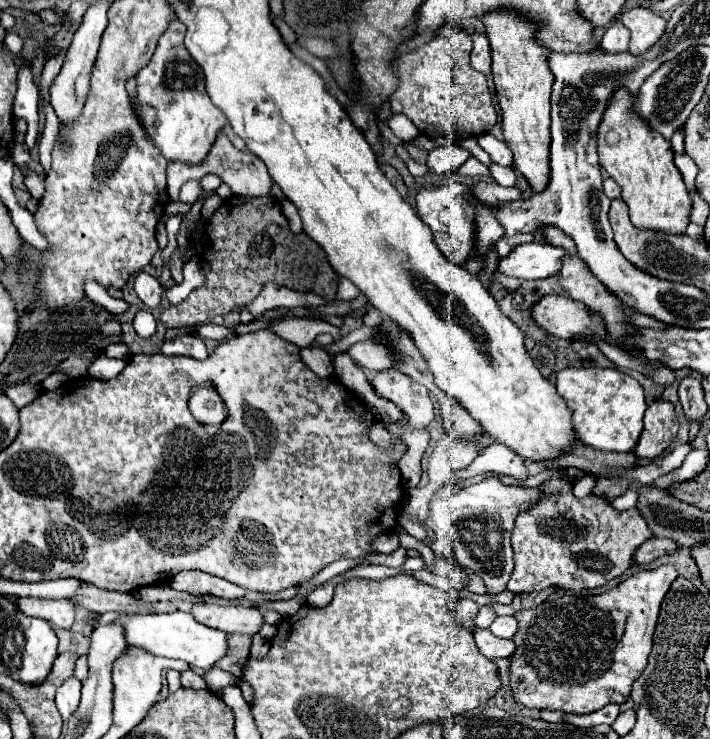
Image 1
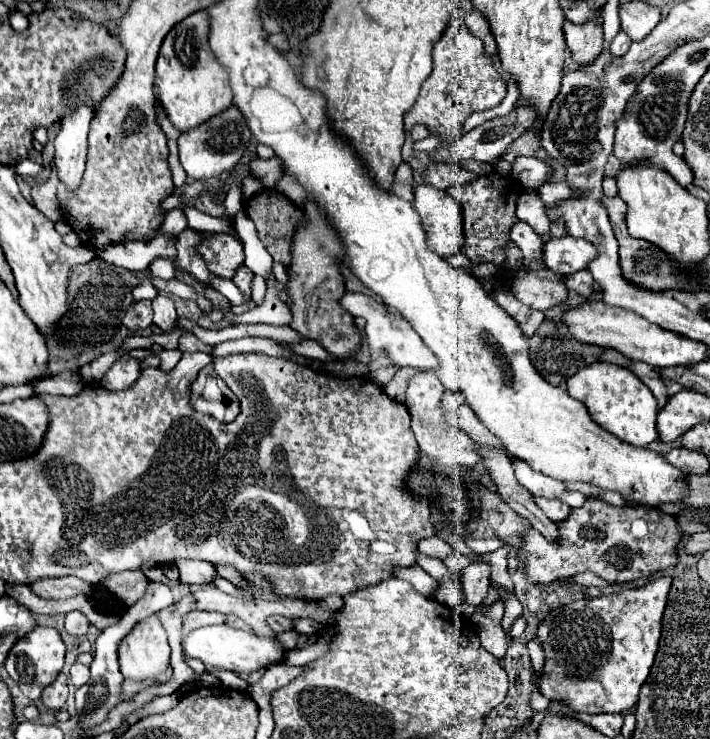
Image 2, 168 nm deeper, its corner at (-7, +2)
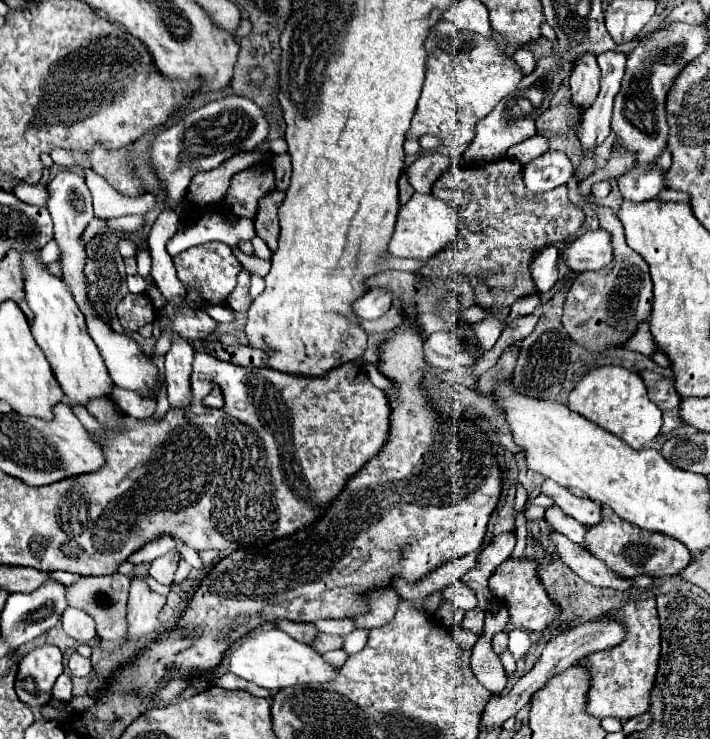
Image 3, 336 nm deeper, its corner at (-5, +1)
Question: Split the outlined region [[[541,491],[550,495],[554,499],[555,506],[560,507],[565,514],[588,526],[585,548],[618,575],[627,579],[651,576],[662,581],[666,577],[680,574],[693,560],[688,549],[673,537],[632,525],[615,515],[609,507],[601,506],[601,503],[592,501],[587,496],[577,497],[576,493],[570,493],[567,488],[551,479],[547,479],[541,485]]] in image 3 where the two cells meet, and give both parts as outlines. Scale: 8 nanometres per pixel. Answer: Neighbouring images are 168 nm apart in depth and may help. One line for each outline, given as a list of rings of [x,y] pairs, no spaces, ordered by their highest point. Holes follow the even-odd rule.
[[[547,479],[541,485],[541,491],[554,499],[554,504],[565,513],[579,521],[584,526],[592,527],[601,523],[602,506],[597,501],[585,497],[577,497],[576,493],[570,493],[567,488]]]
[[[602,506],[602,520],[589,527],[585,535],[585,548],[605,563],[618,575],[633,579],[638,576],[666,577],[680,574],[693,560],[688,549],[673,537],[646,531],[614,514],[612,509]]]

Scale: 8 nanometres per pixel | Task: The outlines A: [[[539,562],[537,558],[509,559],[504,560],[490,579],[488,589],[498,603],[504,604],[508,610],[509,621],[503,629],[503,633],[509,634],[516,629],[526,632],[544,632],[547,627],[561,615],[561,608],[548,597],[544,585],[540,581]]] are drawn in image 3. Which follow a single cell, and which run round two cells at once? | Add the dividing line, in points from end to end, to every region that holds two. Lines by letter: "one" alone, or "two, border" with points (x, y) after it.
A: one

